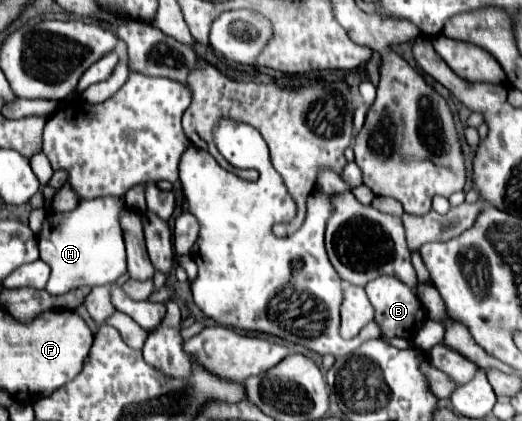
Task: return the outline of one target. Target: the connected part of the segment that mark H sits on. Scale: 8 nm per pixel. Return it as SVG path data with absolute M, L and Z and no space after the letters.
M96 197L96 199L80 199L74 211L68 213L48 213L40 231L40 259L50 265L52 273L46 285L46 291L52 295L64 295L70 289L88 285L108 285L116 283L126 273L126 247L124 235L120 231L120 197Z

